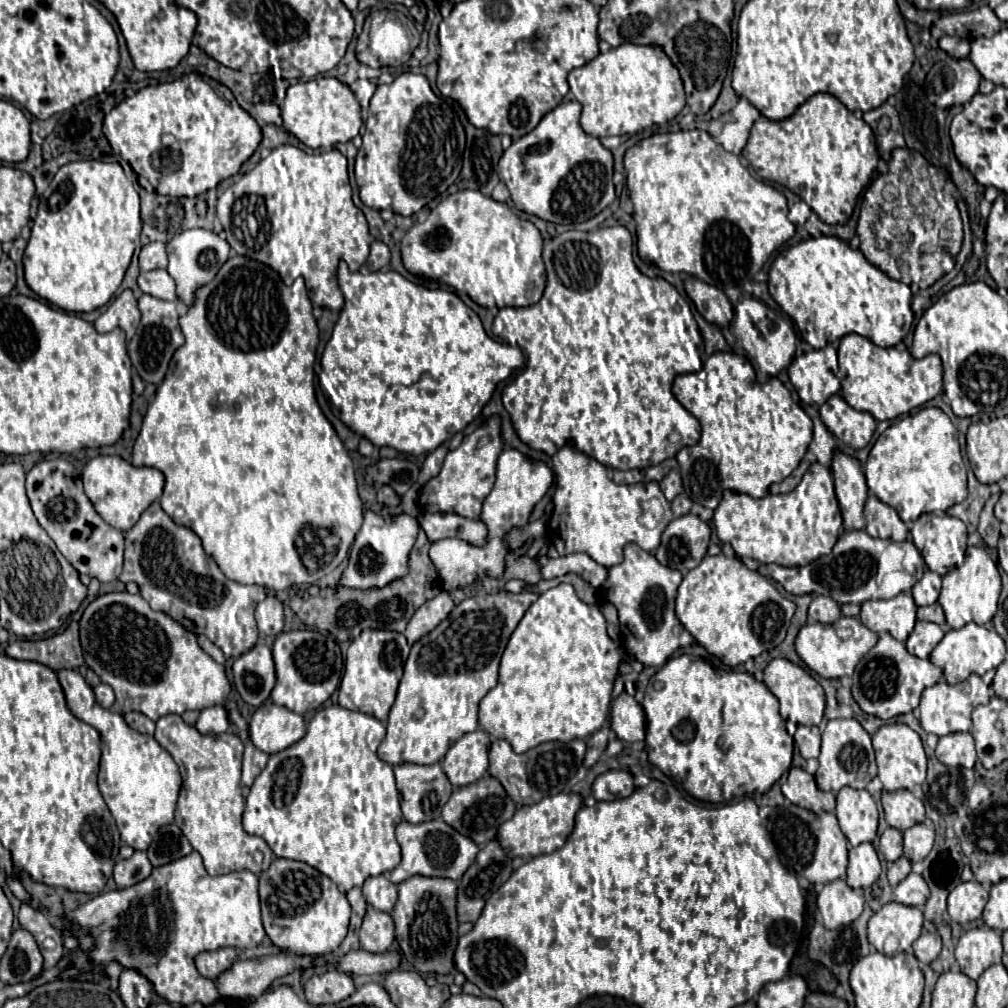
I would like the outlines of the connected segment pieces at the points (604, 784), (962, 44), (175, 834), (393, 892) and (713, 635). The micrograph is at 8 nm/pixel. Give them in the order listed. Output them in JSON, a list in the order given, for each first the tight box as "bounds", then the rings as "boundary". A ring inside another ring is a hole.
[{"bounds":[593,771,635,801],"boundary":[[[607,771],[593,783],[593,795],[597,801],[615,801],[629,797],[635,791],[633,775],[629,771]]]},{"bounds":[939,35,969,59],"boundary":[[[945,35],[939,39],[939,47],[949,53],[951,57],[957,57],[957,59],[963,59],[963,57],[969,57],[969,41],[967,39],[961,39],[961,37],[951,37],[951,35]]]},{"bounds":[147,825,193,867],"boundary":[[[165,825],[153,837],[153,841],[147,849],[147,857],[153,867],[159,867],[159,865],[177,861],[181,857],[187,857],[191,851],[193,851],[193,847],[187,841],[187,837],[181,833],[181,829],[177,825]]]},{"bounds":[363,875,397,913],"boundary":[[[387,875],[369,877],[363,885],[363,895],[371,907],[389,913],[397,903],[397,885],[387,879]]]},{"bounds":[675,553,795,667],"boundary":[[[719,553],[715,557],[707,555],[701,565],[683,577],[675,611],[685,629],[707,653],[721,659],[727,667],[737,667],[783,643],[795,603],[783,597],[767,577],[751,571],[739,557]]]}]

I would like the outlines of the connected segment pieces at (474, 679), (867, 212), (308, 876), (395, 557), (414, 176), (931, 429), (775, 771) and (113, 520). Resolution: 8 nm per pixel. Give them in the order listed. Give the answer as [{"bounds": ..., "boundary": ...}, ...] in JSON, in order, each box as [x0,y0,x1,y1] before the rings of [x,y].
[{"bounds":[377,591,537,765],"boundary":[[[501,591],[497,595],[479,593],[475,597],[463,599],[451,615],[435,627],[431,633],[421,637],[409,653],[409,659],[405,663],[405,673],[399,683],[397,699],[391,707],[389,719],[387,719],[387,735],[381,741],[377,755],[385,763],[399,765],[399,763],[419,763],[419,765],[431,765],[445,757],[449,747],[461,739],[465,733],[471,733],[477,729],[477,711],[479,701],[487,695],[489,689],[497,685],[499,679],[499,661],[505,651],[505,645],[519,625],[523,613],[529,609],[529,605],[537,599],[531,591],[521,593],[507,593]]]},{"bounds":[857,149,963,289],"boundary":[[[895,149],[889,161],[889,173],[879,175],[865,191],[863,205],[857,223],[857,235],[861,239],[859,249],[863,251],[865,259],[887,273],[891,279],[901,279],[903,275],[911,277],[911,283],[927,289],[937,279],[943,277],[941,261],[943,257],[957,255],[963,241],[963,227],[955,199],[949,197],[947,183],[953,183],[949,175],[925,161],[925,157],[911,149]]]},{"bounds":[259,859,351,957],"boundary":[[[273,859],[269,871],[259,875],[259,895],[265,933],[281,951],[323,957],[335,953],[347,935],[351,917],[347,897],[329,877],[307,863],[293,859]]]},{"bounds":[339,511,419,589],"boundary":[[[377,511],[363,513],[363,525],[351,545],[347,567],[339,577],[339,585],[347,589],[369,589],[369,587],[385,587],[391,581],[409,575],[409,553],[417,541],[419,523],[409,515],[379,515]]]},{"bounds":[355,73,465,215],"boundary":[[[403,73],[389,85],[379,85],[369,105],[363,145],[357,151],[355,179],[359,185],[361,201],[371,209],[393,209],[399,215],[413,215],[429,201],[447,191],[461,173],[461,157],[465,149],[465,129],[457,123],[447,123],[441,111],[441,99],[431,91],[425,75]]]},{"bounds":[865,407,967,523],"boundary":[[[923,407],[917,413],[911,413],[899,423],[893,423],[891,427],[887,427],[869,451],[865,477],[867,477],[867,487],[883,503],[897,509],[899,517],[905,523],[915,521],[923,513],[947,511],[949,507],[961,503],[967,497],[967,470],[959,441],[957,441],[957,429],[953,427],[951,419],[941,409],[935,409],[935,407]]]},{"bounds":[643,655,793,803],"boundary":[[[691,655],[673,657],[649,679],[643,711],[647,717],[645,749],[649,761],[701,802],[725,803],[747,793],[765,793],[791,767],[793,737],[779,715],[779,701],[765,683],[749,673],[715,669]]]},{"bounds":[81,455,165,531],"boundary":[[[101,455],[87,461],[81,479],[95,511],[101,515],[105,523],[119,531],[129,531],[139,521],[141,513],[151,503],[159,501],[165,487],[165,477],[161,471],[153,467],[133,467],[131,463],[117,455]]]}]

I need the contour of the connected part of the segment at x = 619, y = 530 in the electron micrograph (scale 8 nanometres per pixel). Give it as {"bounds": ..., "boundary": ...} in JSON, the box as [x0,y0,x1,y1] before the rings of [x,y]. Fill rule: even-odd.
{"bounds":[547,445,673,567],"boundary":[[[571,445],[559,449],[551,461],[557,487],[553,495],[553,515],[547,527],[547,537],[561,557],[587,553],[599,565],[613,567],[623,561],[623,547],[627,543],[637,543],[645,551],[655,551],[659,547],[661,533],[673,521],[673,513],[657,483],[615,485],[609,479],[605,465],[597,463],[585,453],[575,451]],[[649,499],[659,499],[663,507],[663,517],[651,525],[647,523],[647,511],[643,509]]]}

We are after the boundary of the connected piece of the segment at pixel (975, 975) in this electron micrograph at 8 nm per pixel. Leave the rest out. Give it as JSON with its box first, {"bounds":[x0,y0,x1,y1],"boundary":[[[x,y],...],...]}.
{"bounds":[955,927,1003,979],"boundary":[[[989,927],[971,929],[963,933],[955,947],[957,963],[961,971],[971,979],[979,979],[979,975],[987,967],[1001,963],[1001,955],[1003,955],[1001,935]]]}

